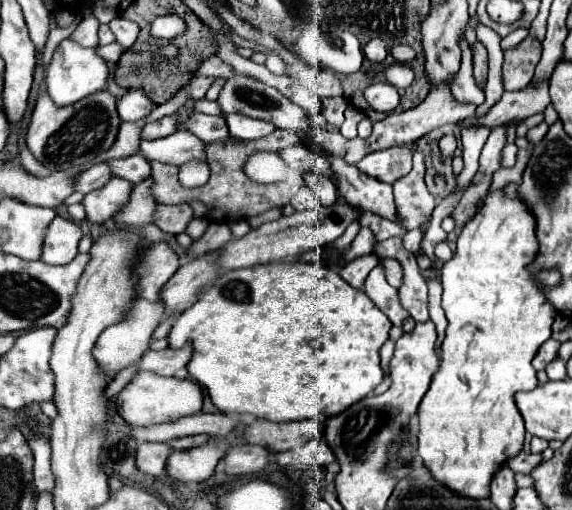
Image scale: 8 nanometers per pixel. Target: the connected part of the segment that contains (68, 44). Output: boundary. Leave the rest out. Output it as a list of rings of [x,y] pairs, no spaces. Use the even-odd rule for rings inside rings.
[[[65,39],[59,43],[59,47],[53,53],[53,59],[45,71],[45,81],[47,81],[47,91],[51,95],[51,99],[55,101],[55,105],[65,107],[69,103],[75,103],[95,91],[105,89],[109,77],[109,69],[107,63],[97,55],[95,49],[87,49],[81,47],[79,43],[75,43],[73,39]]]

